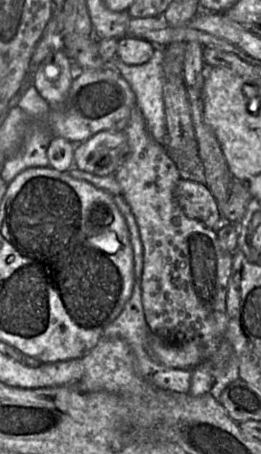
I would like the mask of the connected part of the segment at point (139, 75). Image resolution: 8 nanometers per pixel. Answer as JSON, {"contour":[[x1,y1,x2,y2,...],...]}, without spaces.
{"contour":[[156,47,152,57,141,65,127,65,117,55,109,62,128,82,153,138,165,143,163,50]]}

